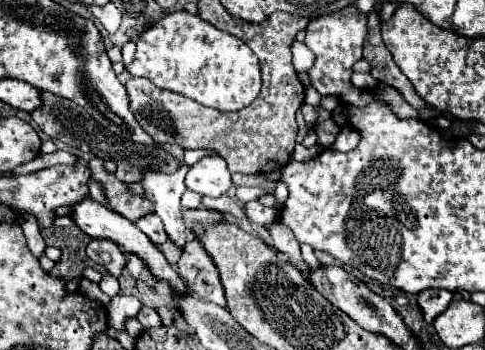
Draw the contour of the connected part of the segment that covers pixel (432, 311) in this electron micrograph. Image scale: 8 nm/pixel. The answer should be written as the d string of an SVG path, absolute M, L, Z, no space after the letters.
M427 289L419 295L419 305L421 305L421 313L425 321L433 321L439 313L443 313L447 309L447 305L451 303L453 293L445 291L445 289Z

